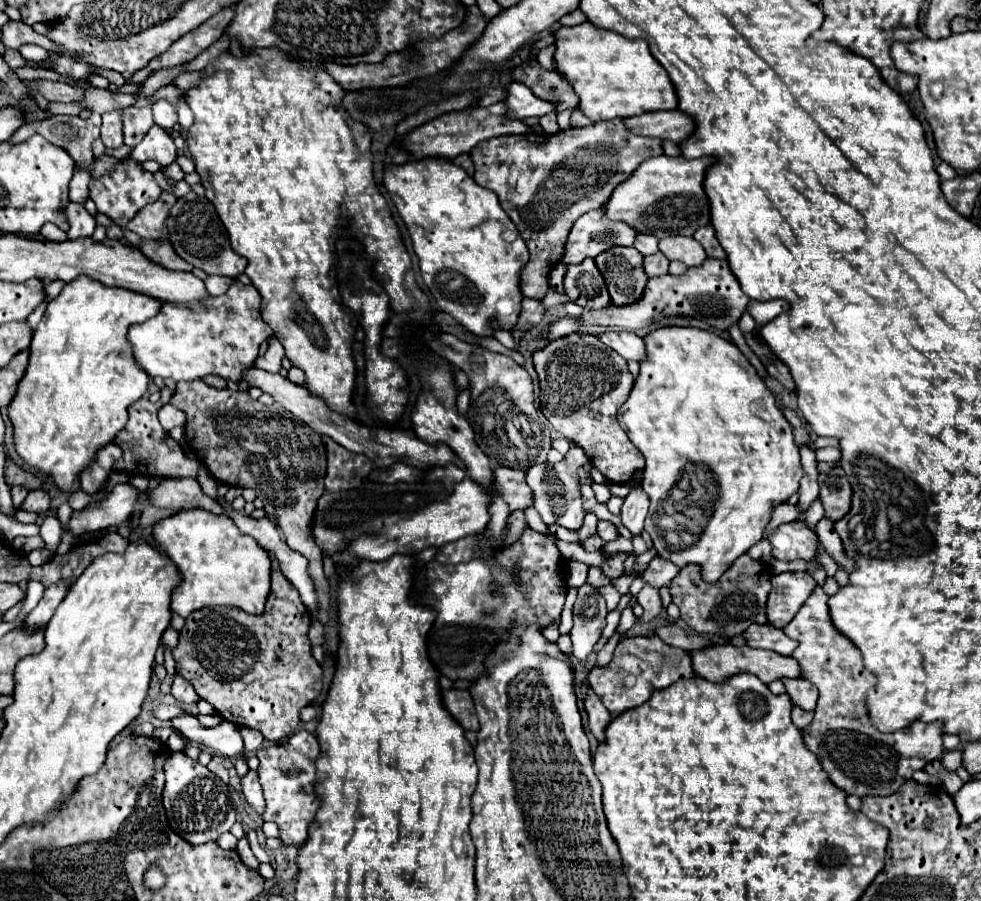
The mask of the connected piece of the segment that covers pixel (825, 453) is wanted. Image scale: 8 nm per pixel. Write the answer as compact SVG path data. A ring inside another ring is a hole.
M835 447L817 449L817 459L827 461L827 463L839 463L839 449L835 449Z

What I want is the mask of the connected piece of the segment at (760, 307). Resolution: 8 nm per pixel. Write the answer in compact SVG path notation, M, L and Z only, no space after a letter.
M749 301L747 311L753 315L757 327L761 327L761 323L767 323L771 319L775 319L779 313L787 311L789 305L785 301L769 301L769 303L757 303L757 301Z

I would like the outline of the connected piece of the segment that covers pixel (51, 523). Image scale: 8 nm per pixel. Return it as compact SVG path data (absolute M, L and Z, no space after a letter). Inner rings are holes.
M46 514L40 526L40 536L45 542L45 547L53 553L60 544L62 526L58 518L52 514Z

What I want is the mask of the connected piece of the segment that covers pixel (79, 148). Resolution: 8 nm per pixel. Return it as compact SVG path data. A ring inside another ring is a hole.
M93 113L89 119L81 119L79 115L55 115L39 123L25 123L9 137L9 143L21 143L39 133L53 145L67 151L73 157L77 169L89 171L95 161L91 145L99 137L99 127L101 115L97 113Z

